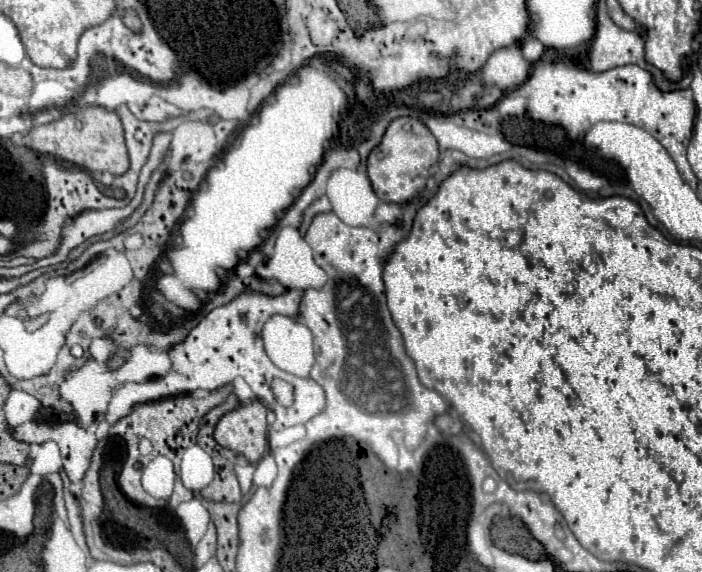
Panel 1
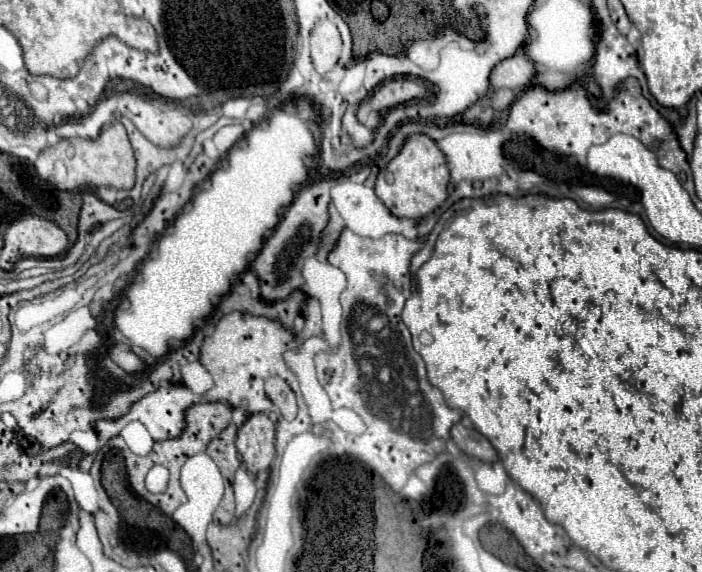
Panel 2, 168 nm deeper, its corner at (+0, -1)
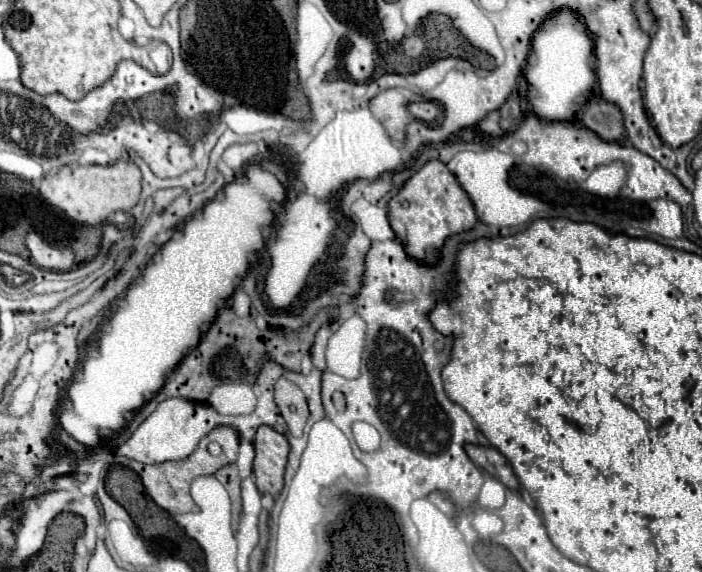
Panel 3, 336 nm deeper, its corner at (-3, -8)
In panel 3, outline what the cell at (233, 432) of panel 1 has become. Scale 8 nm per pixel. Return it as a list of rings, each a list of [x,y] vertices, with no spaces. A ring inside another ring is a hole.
[[[261,426],[255,436],[255,462],[253,474],[255,484],[261,492],[277,498],[283,490],[283,474],[289,456],[289,442],[283,434],[275,432],[271,426]]]

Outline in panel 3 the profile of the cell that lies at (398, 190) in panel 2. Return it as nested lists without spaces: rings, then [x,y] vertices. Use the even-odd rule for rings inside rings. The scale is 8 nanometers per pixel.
[[[439,160],[427,162],[389,202],[389,220],[395,236],[401,240],[407,256],[423,266],[435,266],[439,262],[439,252],[445,240],[453,234],[471,230],[477,224],[475,214],[477,212],[467,192],[459,188],[455,176]]]

